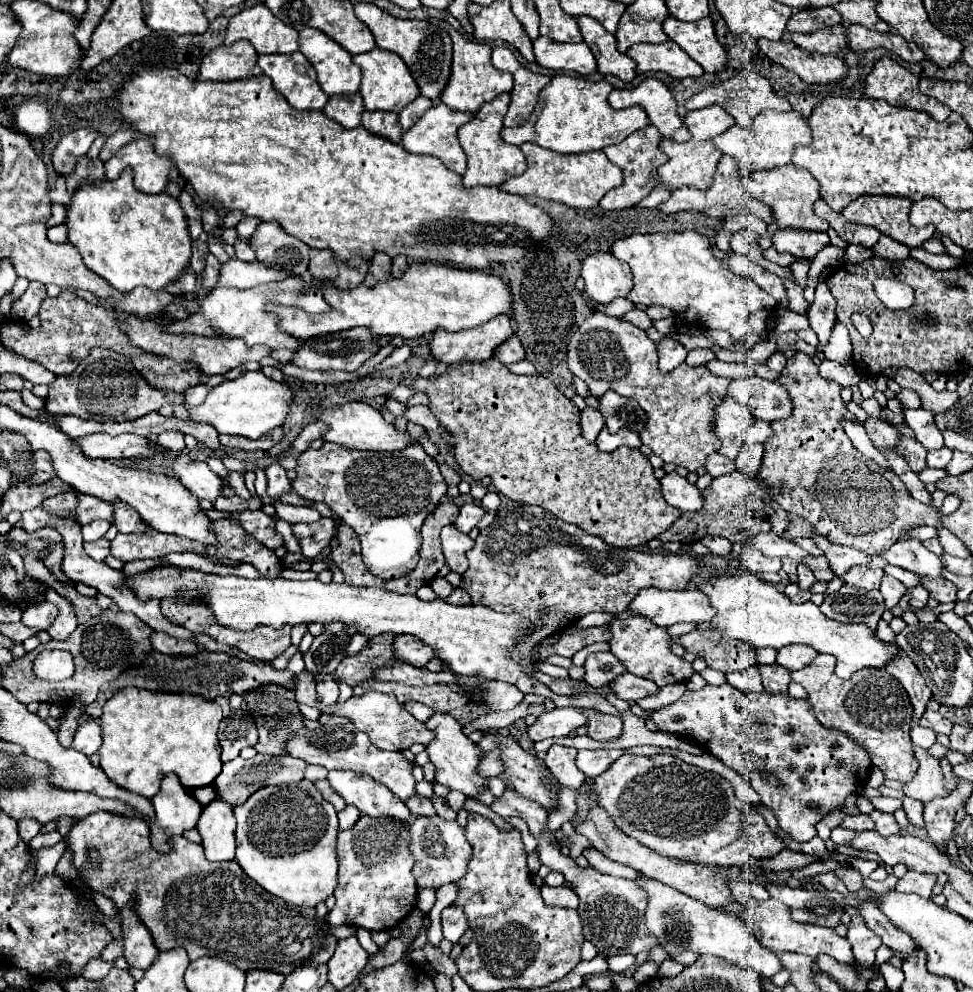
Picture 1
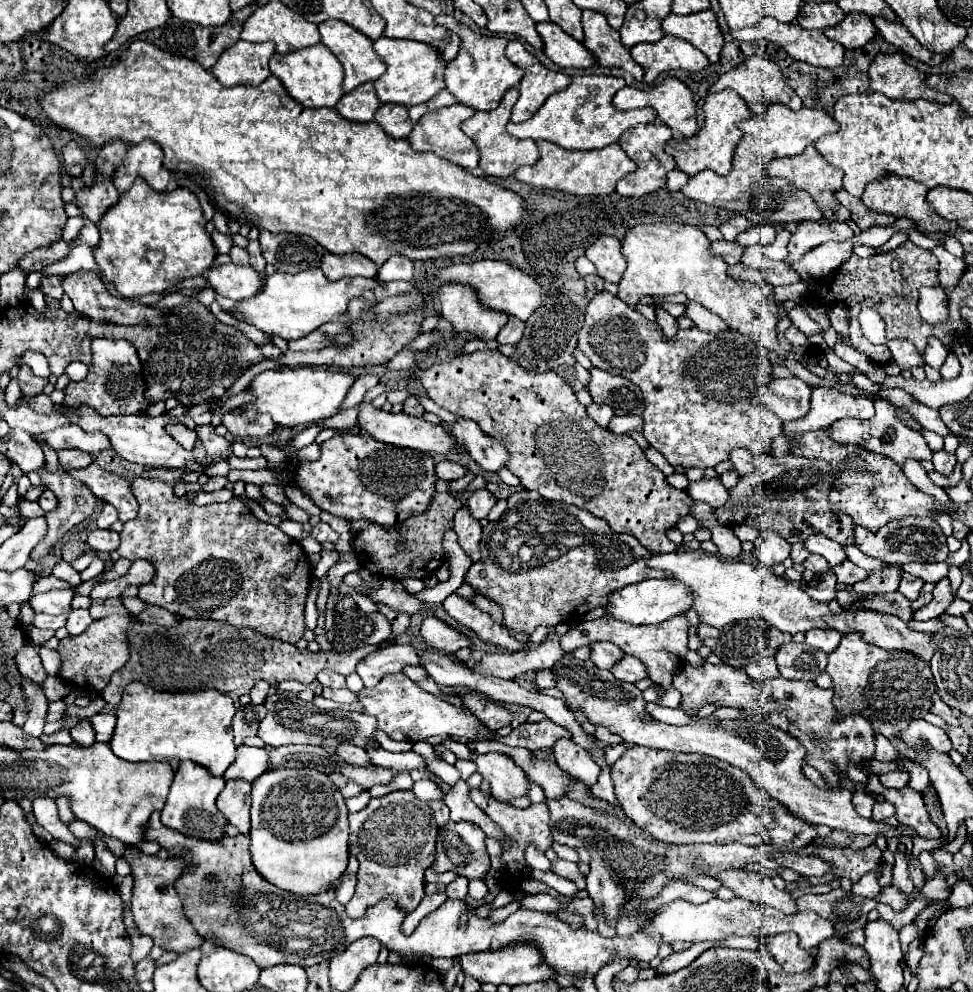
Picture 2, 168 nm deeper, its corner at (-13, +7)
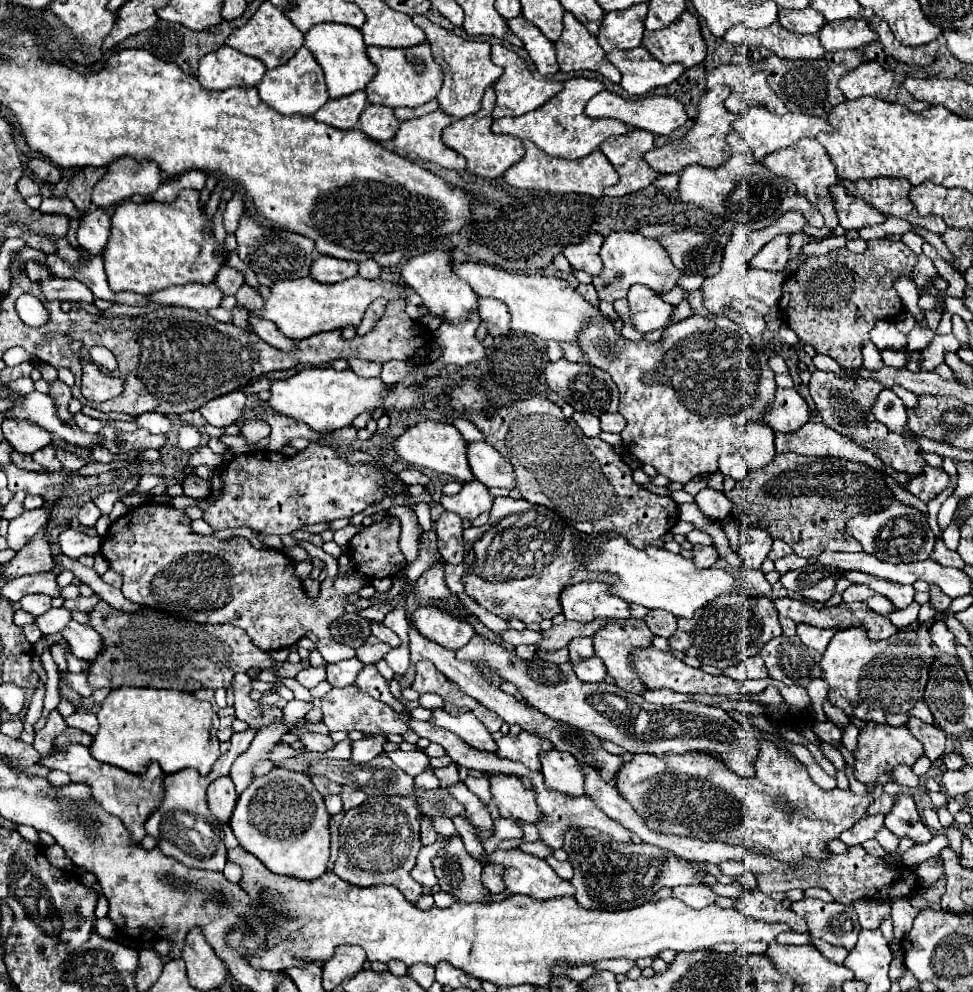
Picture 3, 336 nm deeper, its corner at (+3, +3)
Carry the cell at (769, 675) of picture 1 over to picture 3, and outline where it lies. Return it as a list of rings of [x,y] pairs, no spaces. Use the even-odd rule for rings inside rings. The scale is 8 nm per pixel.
[[[778,636],[764,644],[760,656],[766,662],[768,676],[784,684],[800,684],[820,676],[822,654],[800,644],[798,636]]]

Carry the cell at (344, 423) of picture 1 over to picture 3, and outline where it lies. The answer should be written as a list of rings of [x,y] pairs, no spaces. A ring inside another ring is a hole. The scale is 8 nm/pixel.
[[[434,420],[418,422],[416,426],[408,428],[400,438],[394,440],[394,450],[408,464],[414,464],[418,468],[428,468],[438,474],[450,474],[454,480],[458,480],[462,484],[474,480],[470,464],[468,464],[466,448],[468,448],[468,442],[462,438],[462,434],[452,424],[442,424],[442,422],[434,422]]]

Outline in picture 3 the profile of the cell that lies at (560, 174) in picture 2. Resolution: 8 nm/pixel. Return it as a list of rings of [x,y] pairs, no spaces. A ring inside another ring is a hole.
[[[524,140],[526,154],[520,162],[510,166],[504,174],[504,180],[516,188],[526,188],[526,190],[548,190],[556,194],[590,194],[594,198],[600,198],[604,194],[604,188],[614,186],[618,182],[618,174],[614,166],[608,162],[608,158],[600,152],[594,150],[592,154],[578,158],[578,160],[564,160],[564,158],[552,158],[544,154],[536,144]]]

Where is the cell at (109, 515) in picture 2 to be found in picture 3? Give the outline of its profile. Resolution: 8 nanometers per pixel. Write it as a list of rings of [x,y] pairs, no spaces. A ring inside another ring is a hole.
[[[84,502],[80,512],[78,512],[78,520],[84,524],[84,526],[94,526],[96,520],[100,518],[100,510],[96,508],[94,502]]]

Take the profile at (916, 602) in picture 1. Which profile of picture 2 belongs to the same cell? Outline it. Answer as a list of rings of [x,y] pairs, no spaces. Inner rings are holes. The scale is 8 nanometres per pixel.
[[[948,578],[940,580],[934,590],[932,590],[932,600],[918,612],[914,612],[914,620],[930,620],[930,618],[938,618],[946,606],[952,602],[952,592],[950,592],[950,582]]]

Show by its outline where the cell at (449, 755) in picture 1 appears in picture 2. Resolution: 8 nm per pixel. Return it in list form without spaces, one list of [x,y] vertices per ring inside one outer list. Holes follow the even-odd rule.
[[[472,752],[470,762],[478,766],[476,772],[490,784],[490,792],[496,800],[508,802],[510,798],[526,794],[528,780],[524,776],[524,770],[510,756],[504,756],[500,752]]]

